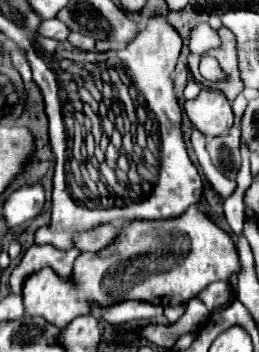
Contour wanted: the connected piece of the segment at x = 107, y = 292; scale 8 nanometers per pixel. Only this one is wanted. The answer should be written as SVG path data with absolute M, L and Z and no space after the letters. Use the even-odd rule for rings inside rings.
M191 206L181 216L165 220L165 224L153 224L153 232L149 232L145 240L141 240L139 220L119 228L113 242L103 250L93 254L81 252L75 260L75 286L61 280L51 270L41 270L35 276L29 276L23 286L23 304L29 316L43 316L57 328L65 328L69 320L89 312L87 300L95 300L101 306L121 300L143 300L159 306L173 306L189 302L215 280L229 282L231 276L239 272L241 264L233 238L213 224L201 210ZM185 234L189 236L187 250ZM173 240L181 240L181 252L165 248L165 244L173 244ZM141 256L145 256L145 276L141 276Z

